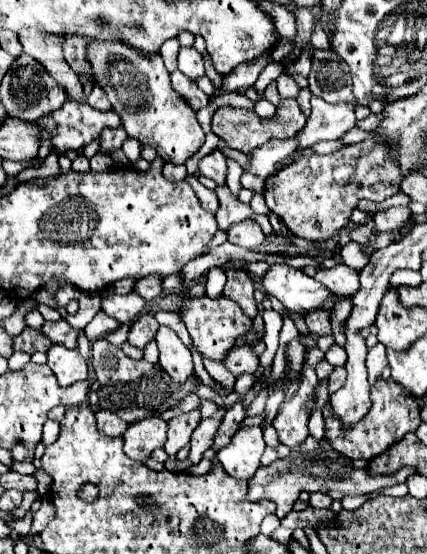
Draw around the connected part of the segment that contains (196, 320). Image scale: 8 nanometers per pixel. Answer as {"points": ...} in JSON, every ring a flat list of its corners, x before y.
{"points":[[206,295,200,299,188,299,186,297,180,311,182,311,182,319,186,323,186,329,192,331,190,335,192,335,194,345,198,345,198,351,204,357,210,357,216,361,222,361,226,357,226,353,232,349,236,337,244,335,252,325,250,317,246,317,242,313,242,309,226,297,218,297,218,299,208,299]]}

